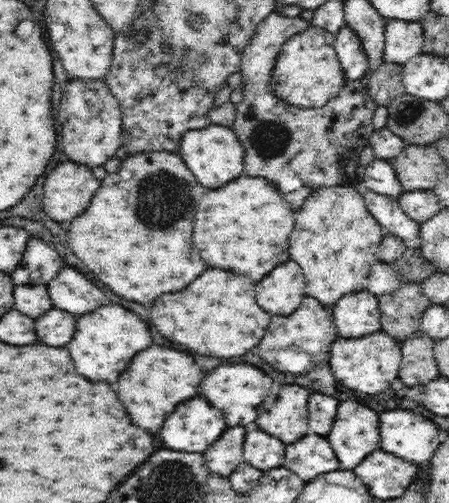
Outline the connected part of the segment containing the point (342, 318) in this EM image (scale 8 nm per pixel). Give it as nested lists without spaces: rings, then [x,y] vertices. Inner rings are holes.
[[[370,291],[344,295],[334,304],[332,312],[340,337],[359,338],[381,329],[378,298]]]

